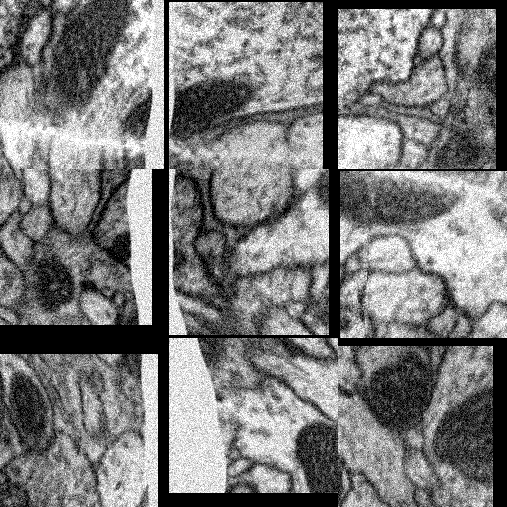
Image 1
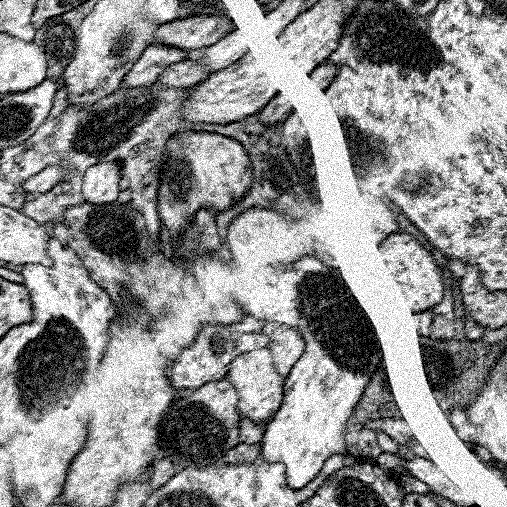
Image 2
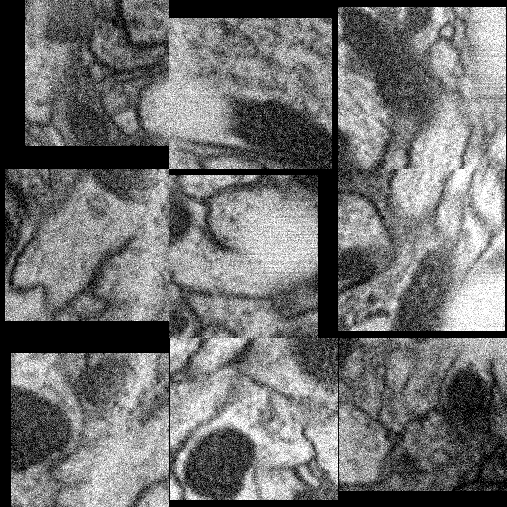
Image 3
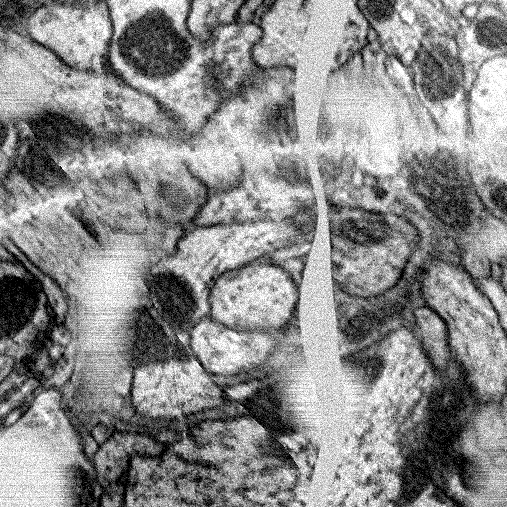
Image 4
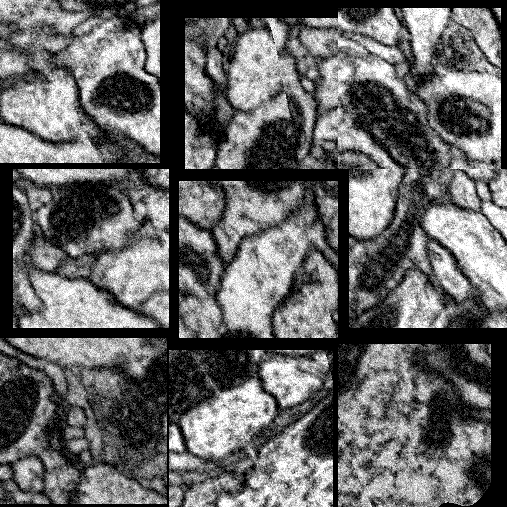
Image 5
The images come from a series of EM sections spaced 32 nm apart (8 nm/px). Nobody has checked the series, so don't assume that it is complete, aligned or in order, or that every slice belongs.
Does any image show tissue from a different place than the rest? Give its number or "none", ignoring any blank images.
none

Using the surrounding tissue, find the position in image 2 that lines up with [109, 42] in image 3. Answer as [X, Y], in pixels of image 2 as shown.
[494, 308]

